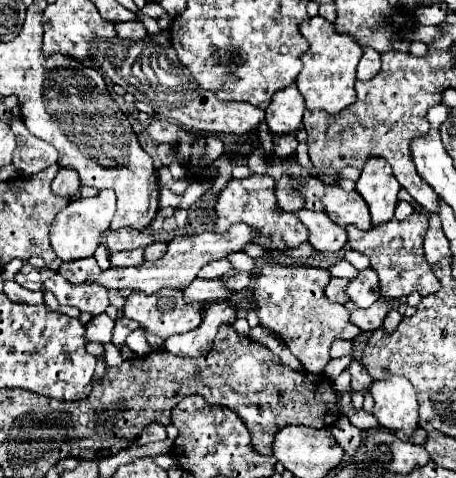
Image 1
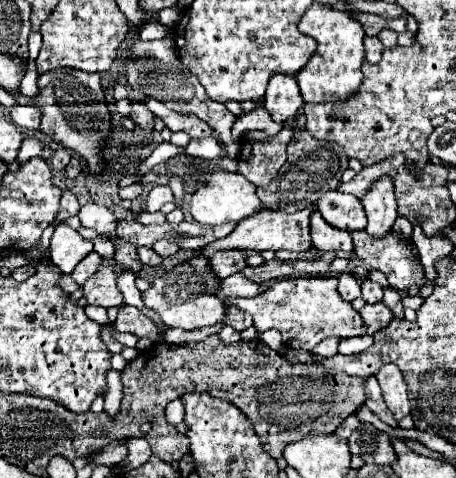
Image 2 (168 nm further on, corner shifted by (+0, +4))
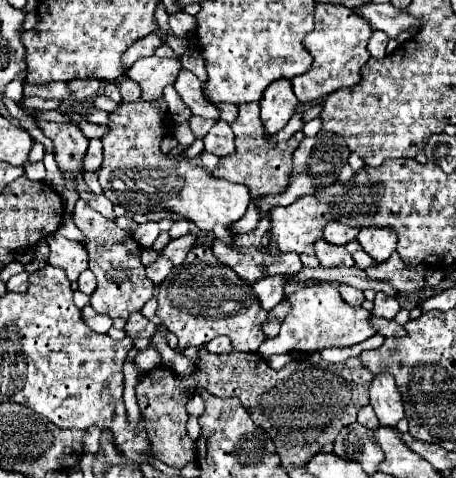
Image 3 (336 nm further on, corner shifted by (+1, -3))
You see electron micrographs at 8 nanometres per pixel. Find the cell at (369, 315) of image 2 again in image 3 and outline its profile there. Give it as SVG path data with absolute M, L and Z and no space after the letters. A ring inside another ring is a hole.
M371 317L371 325L375 327L375 331L379 335L385 335L385 337L401 337L401 335L405 335L405 329L401 325L397 325L395 321L391 321L391 319Z

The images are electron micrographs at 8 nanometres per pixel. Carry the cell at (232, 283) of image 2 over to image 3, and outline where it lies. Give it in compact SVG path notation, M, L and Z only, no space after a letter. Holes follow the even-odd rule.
M281 275L263 277L255 283L249 283L261 309L265 309L265 311L271 311L283 299L283 285L285 285L285 279Z

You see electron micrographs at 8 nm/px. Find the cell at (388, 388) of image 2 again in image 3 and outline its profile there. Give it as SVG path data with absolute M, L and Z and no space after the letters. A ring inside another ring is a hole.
M381 373L371 381L371 407L375 409L381 425L385 427L395 427L403 417L403 401L401 401L401 393L395 385L393 375L389 373Z

